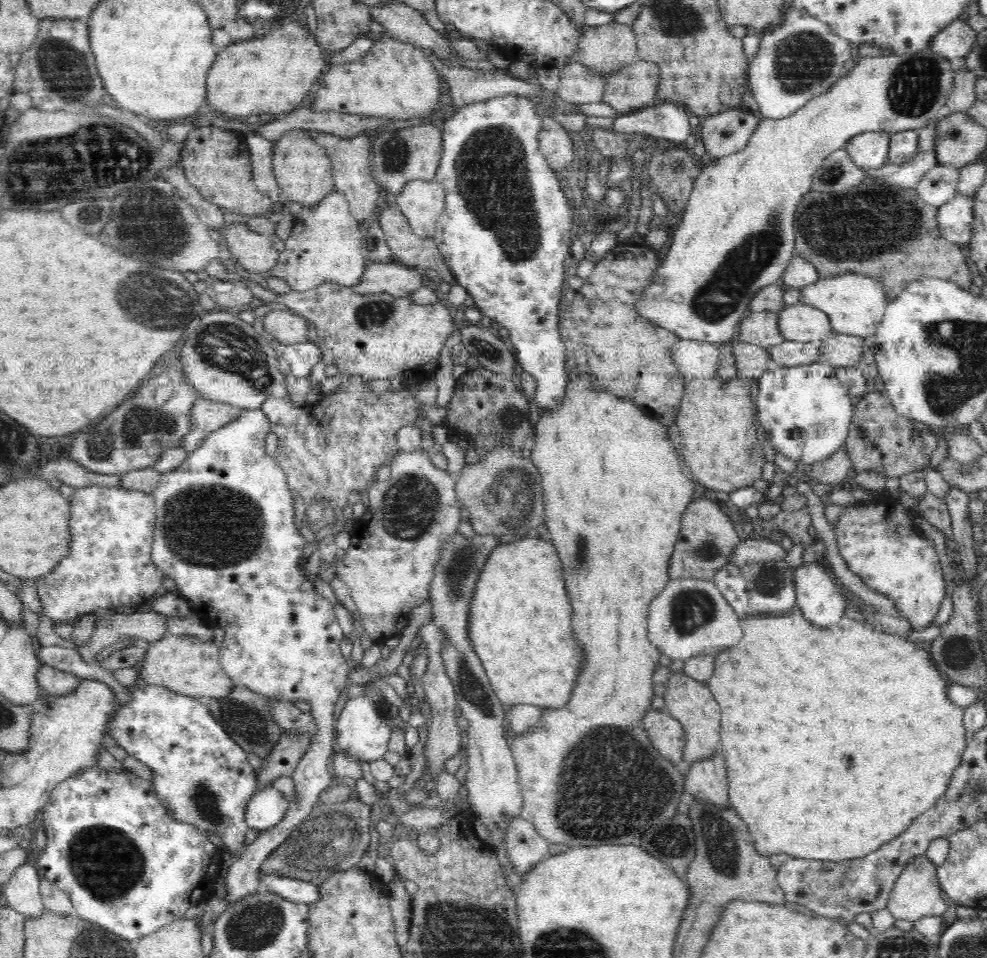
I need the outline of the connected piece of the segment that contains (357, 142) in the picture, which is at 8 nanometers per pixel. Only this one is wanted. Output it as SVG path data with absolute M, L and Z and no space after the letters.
M309 130L312 140L324 148L333 164L333 179L335 190L341 192L349 202L351 215L357 220L371 218L376 210L379 185L370 173L370 140L364 132L349 139L337 137L332 133Z

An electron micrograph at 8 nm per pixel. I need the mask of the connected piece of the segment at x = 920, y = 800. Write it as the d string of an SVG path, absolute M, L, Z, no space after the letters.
M795 605L789 612L784 614L760 614L746 617L741 620L740 627L742 627L743 632L741 639L735 645L728 647L724 651L720 651L716 655L714 670L707 685L710 692L714 695L714 699L716 699L716 702L720 704L720 708L722 708L722 722L720 722L720 724L722 724L722 734L719 736L722 740L720 740L719 753L724 754L724 758L726 758L726 766L728 766L728 796L730 799L730 807L734 809L747 824L749 833L752 835L754 841L754 847L759 853L768 856L771 854L786 853L794 858L833 860L836 862L846 859L860 858L866 856L869 852L878 850L882 844L894 840L894 838L899 834L902 834L902 832L910 826L910 823L914 819L918 818L920 814L926 812L928 808L932 808L932 806L936 804L936 800L946 792L955 768L958 768L958 765L962 762L963 752L967 747L967 731L964 729L964 711L962 710L962 707L958 707L958 705L950 701L950 697L948 697L949 682L940 674L940 672L938 672L934 662L932 663L930 653L925 644L917 643L914 640L909 639L907 636L901 637L888 634L886 631L878 629L876 632L872 632L872 634L874 634L874 638L872 638L872 640L874 640L874 654L860 654L860 652L864 650L864 644L870 640L870 632L866 632L864 636L862 636L862 632L860 632L860 638L854 638L854 636L852 636L848 630L844 630L844 628L840 628L840 630L842 630L842 632L840 632L838 626L832 625L832 628L830 628L830 626L828 626L828 628L822 628L822 626L814 625L806 620L798 605Z

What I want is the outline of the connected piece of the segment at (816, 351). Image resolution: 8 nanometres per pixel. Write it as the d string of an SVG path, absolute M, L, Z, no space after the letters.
M785 340L769 348L772 366L793 367L821 360L820 341Z

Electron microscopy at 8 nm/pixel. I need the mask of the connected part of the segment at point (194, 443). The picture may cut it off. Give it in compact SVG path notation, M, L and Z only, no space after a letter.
M196 398L190 410L192 430L182 438L180 448L192 453L200 448L206 436L236 420L243 411L228 403Z

